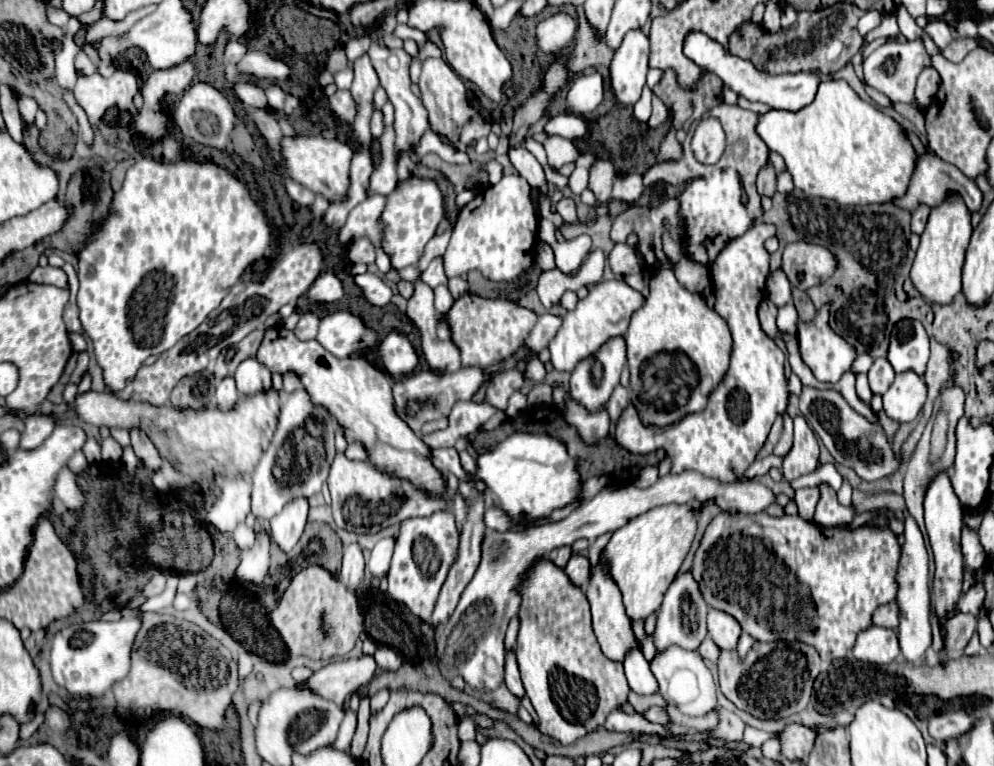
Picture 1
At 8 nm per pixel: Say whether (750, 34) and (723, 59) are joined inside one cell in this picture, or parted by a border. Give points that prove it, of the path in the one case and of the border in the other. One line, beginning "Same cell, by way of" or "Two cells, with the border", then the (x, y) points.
Two cells, with the border (729, 47), (731, 54), (751, 61), (759, 70), (764, 70), (772, 75), (797, 72), (819, 75)

